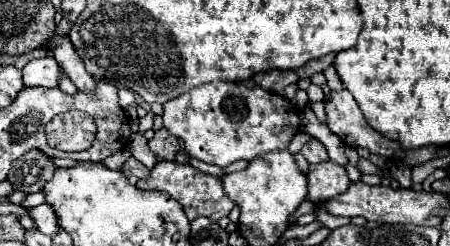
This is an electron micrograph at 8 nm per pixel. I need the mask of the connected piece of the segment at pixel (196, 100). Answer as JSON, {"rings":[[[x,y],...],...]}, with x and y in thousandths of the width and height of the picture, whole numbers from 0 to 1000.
{"rings":[[[520,329],[440,346],[440,362],[422,362],[422,378],[369,411],[360,484],[364,516],[409,573],[409,614],[418,630],[493,687],[529,646],[560,654],[582,622],[640,606],[667,508],[653,427],[627,386]]]}

